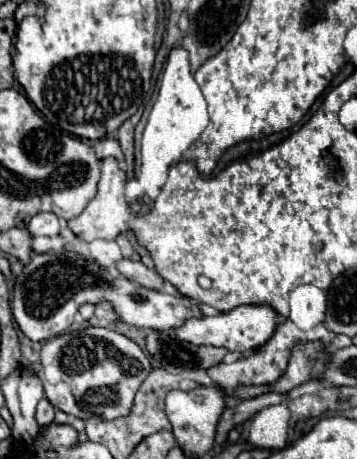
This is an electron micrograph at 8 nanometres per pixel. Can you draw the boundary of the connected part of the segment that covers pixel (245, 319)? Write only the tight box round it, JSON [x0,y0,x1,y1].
[171,305,277,353]

